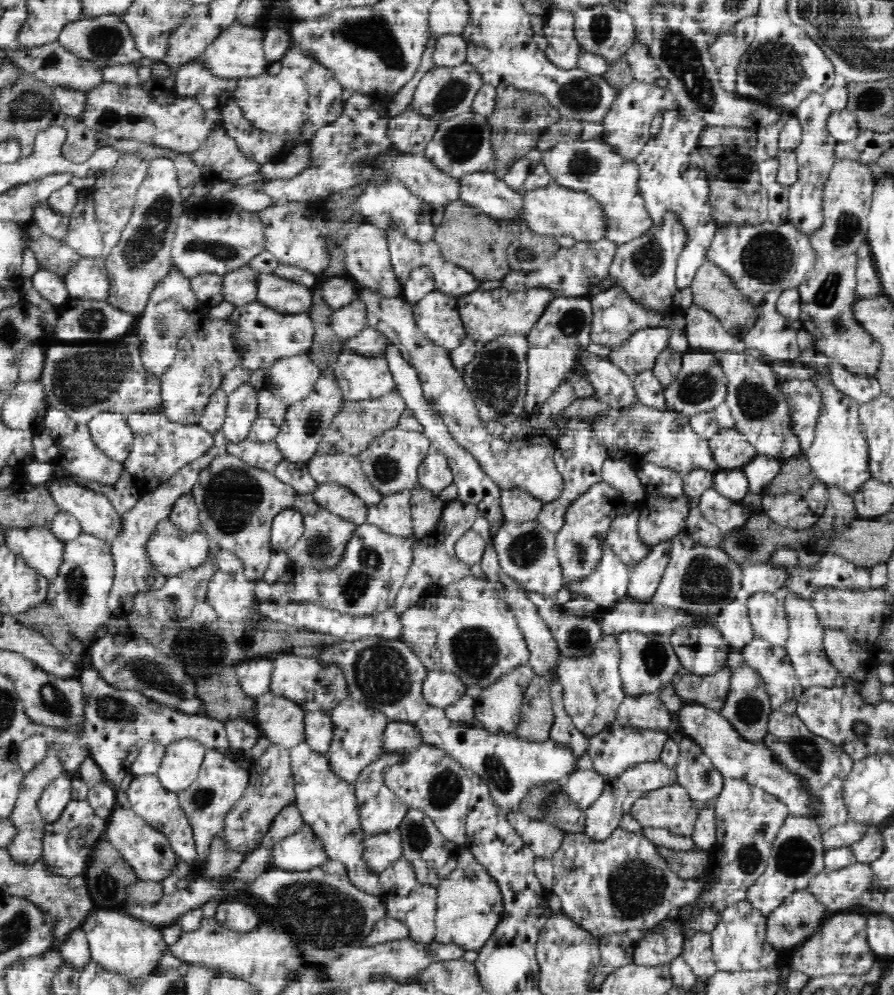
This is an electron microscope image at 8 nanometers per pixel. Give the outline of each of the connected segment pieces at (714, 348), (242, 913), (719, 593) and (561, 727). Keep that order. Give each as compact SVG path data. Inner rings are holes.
M693 305L680 314L685 324L690 352L712 356L727 351L745 352L746 347L742 339L729 333L712 314Z
M229 899L220 904L215 912L215 918L224 926L240 932L254 931L256 926L262 925L262 917L255 908L244 899Z
M684 531L672 538L671 543L664 575L648 602L714 619L724 606L736 599L736 593L744 581L742 568L732 564L720 547L704 548L686 536Z
M558 661L548 669L549 693L553 708L553 723L549 730L549 739L578 760L588 753L590 737L576 727L563 703L563 686L558 671Z

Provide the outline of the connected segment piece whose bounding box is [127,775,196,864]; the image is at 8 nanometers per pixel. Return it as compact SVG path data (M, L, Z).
M142 776L131 782L127 791L129 808L144 822L148 823L154 831L166 836L172 846L176 857L182 858L193 864L196 857L196 846L193 838L192 825L179 806L179 797L174 792L169 792L160 783L158 776Z

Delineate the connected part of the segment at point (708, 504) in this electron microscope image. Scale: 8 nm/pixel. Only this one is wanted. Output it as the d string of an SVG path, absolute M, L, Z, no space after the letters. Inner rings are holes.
M713 485L700 495L699 507L704 518L722 533L742 524L750 514L742 504L721 495Z

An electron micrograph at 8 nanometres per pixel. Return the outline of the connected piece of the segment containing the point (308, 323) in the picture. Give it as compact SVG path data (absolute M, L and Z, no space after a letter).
M222 301L218 306L207 309L205 318L210 321L228 321L231 347L238 359L238 367L251 374L256 370L272 369L280 359L309 355L312 345L315 344L315 327L308 313L279 314L256 302L242 307L232 307Z

